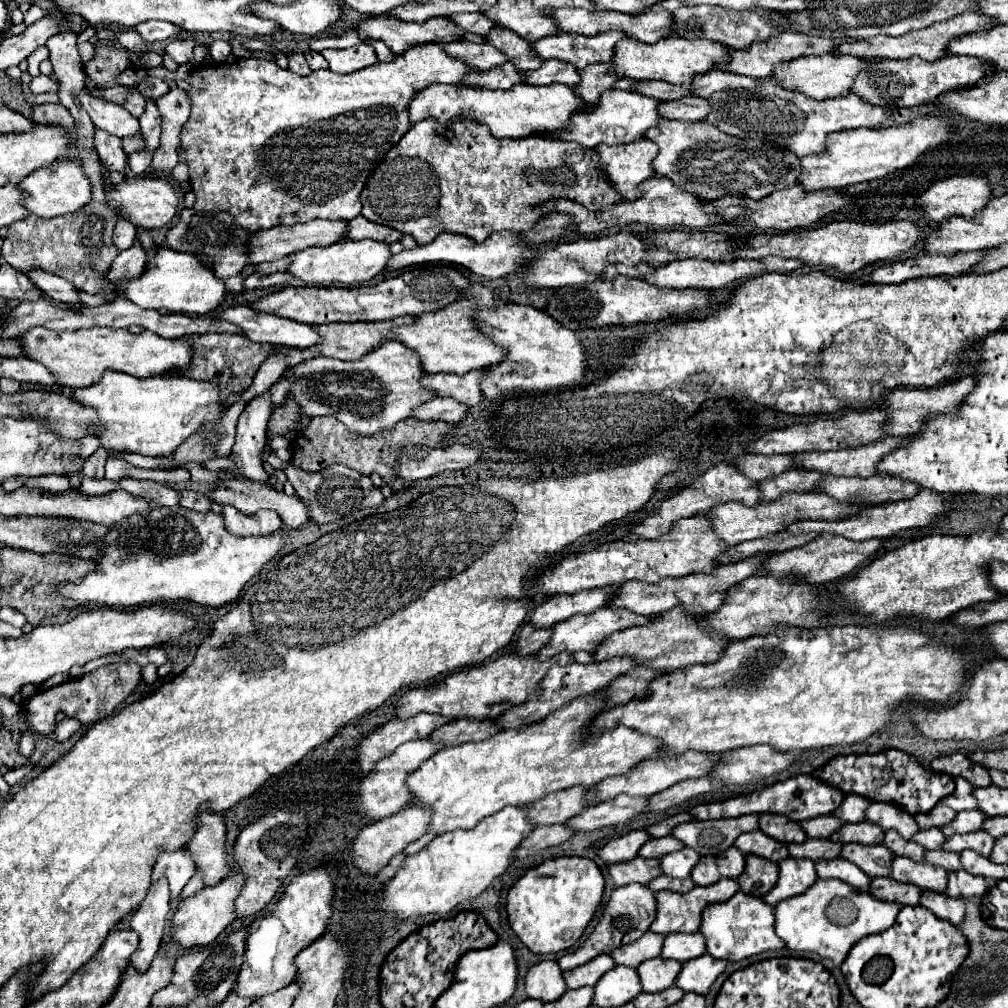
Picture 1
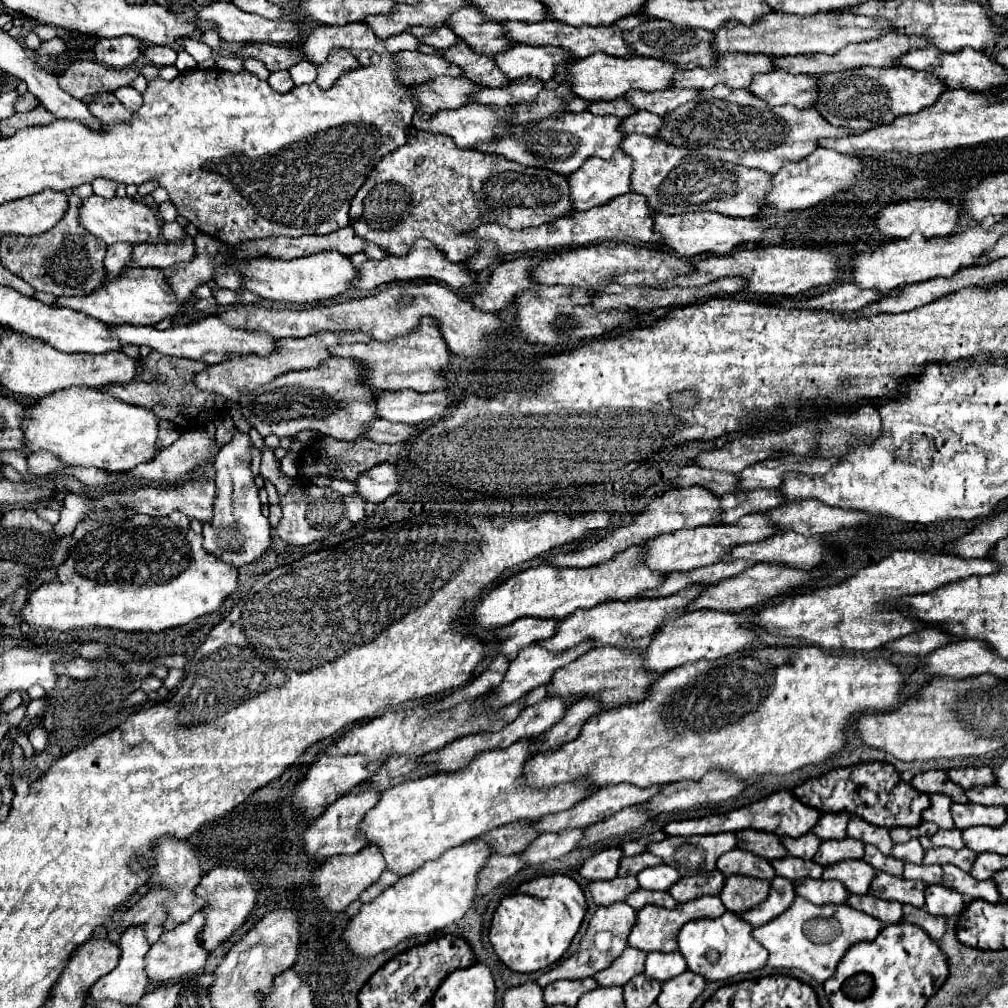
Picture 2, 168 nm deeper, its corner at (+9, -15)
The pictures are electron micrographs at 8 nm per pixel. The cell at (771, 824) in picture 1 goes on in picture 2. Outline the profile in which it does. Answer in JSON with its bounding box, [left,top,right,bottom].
[735,831,787,861]

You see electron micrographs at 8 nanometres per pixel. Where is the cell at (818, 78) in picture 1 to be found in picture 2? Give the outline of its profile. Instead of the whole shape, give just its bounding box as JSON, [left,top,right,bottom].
[749,69,819,109]

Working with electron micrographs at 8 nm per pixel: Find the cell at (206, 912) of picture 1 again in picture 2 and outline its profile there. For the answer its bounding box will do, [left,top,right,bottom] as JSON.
[145,909,209,983]

